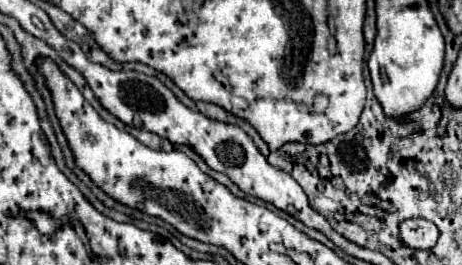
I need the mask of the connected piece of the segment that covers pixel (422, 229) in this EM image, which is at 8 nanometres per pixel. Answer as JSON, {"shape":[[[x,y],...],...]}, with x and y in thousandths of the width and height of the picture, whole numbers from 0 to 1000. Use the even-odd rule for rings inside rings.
{"shape":[[[881,826],[864,857],[868,902],[894,940],[933,940],[950,902],[950,864],[924,826]]]}

